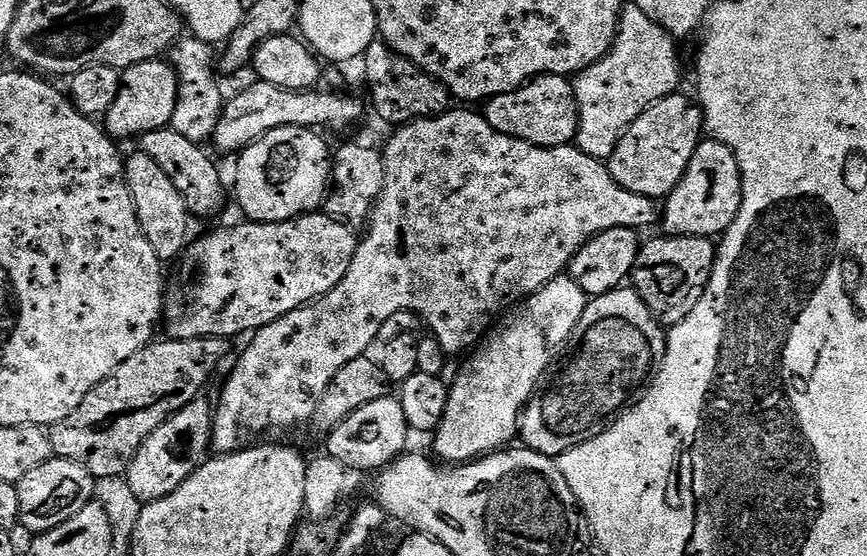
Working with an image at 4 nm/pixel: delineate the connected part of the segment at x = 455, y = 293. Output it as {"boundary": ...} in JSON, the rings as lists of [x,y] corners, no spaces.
{"boundary":[[[460,106],[460,109],[458,109],[457,112],[455,112],[455,110],[449,110],[441,114],[441,116],[435,116],[429,120],[416,120],[412,124],[397,127],[393,132],[396,133],[389,138],[388,145],[386,145],[385,148],[382,148],[382,155],[384,158],[384,181],[382,182],[382,190],[378,194],[376,204],[372,208],[371,216],[368,217],[366,231],[363,233],[365,236],[361,235],[359,237],[356,253],[354,254],[354,262],[350,262],[350,270],[346,270],[346,278],[342,278],[342,282],[338,282],[338,286],[334,286],[334,290],[330,290],[330,294],[326,294],[321,300],[314,300],[311,304],[304,304],[298,310],[294,310],[290,314],[286,314],[282,318],[270,322],[265,328],[256,329],[254,335],[249,339],[253,340],[249,342],[248,349],[241,354],[240,361],[233,366],[232,373],[229,374],[228,381],[225,382],[224,389],[220,392],[220,405],[218,405],[217,408],[215,405],[214,411],[210,416],[210,444],[217,453],[227,454],[245,447],[246,440],[243,440],[243,436],[248,436],[251,432],[268,432],[271,428],[296,428],[299,424],[307,425],[312,419],[314,410],[318,410],[318,398],[322,394],[326,394],[326,386],[330,386],[330,378],[334,378],[334,374],[338,374],[338,370],[342,370],[342,366],[346,366],[346,362],[354,362],[354,358],[365,355],[365,353],[369,351],[368,347],[374,342],[377,343],[380,331],[382,330],[382,322],[392,320],[394,314],[398,314],[399,312],[413,312],[414,315],[419,316],[421,321],[426,325],[426,328],[428,328],[427,331],[435,336],[436,341],[440,343],[444,353],[447,354],[449,358],[456,358],[456,355],[458,355],[459,352],[465,351],[464,353],[467,353],[469,350],[475,349],[477,345],[481,343],[485,333],[487,333],[506,312],[516,307],[517,304],[527,299],[528,296],[534,295],[536,291],[542,290],[542,288],[556,276],[565,275],[568,263],[574,258],[574,254],[578,254],[578,250],[582,250],[582,246],[586,246],[586,242],[590,238],[594,238],[606,230],[614,230],[615,228],[634,228],[643,230],[643,228],[650,227],[655,220],[657,223],[657,201],[646,198],[642,194],[630,194],[630,190],[622,190],[622,186],[618,186],[618,182],[614,182],[614,178],[610,174],[610,170],[605,161],[590,158],[581,148],[577,148],[572,144],[563,144],[557,148],[539,148],[530,142],[522,142],[518,138],[510,138],[506,134],[498,134],[498,130],[494,130],[494,126],[490,126],[490,122],[486,122],[486,118],[479,111],[469,110],[467,107]]]}

